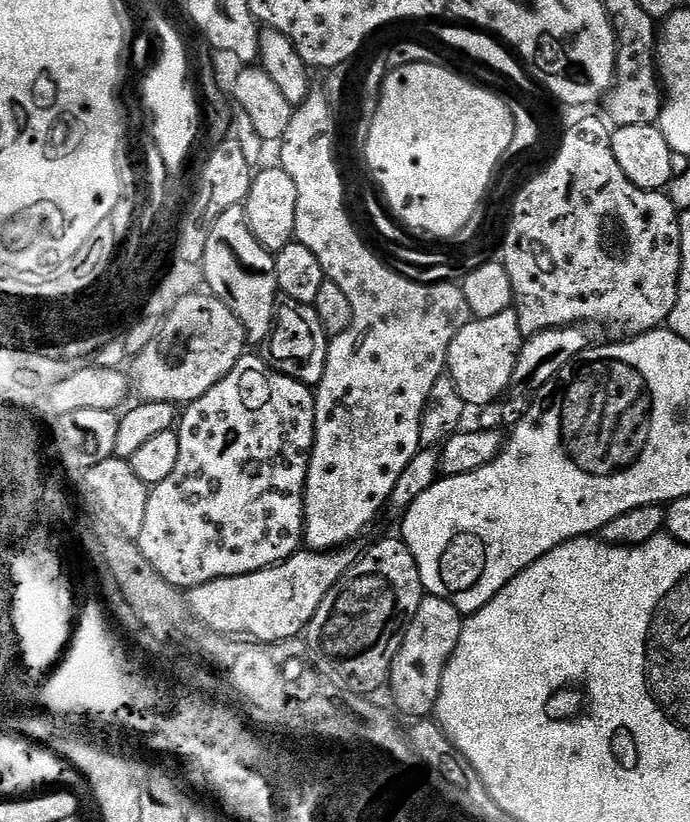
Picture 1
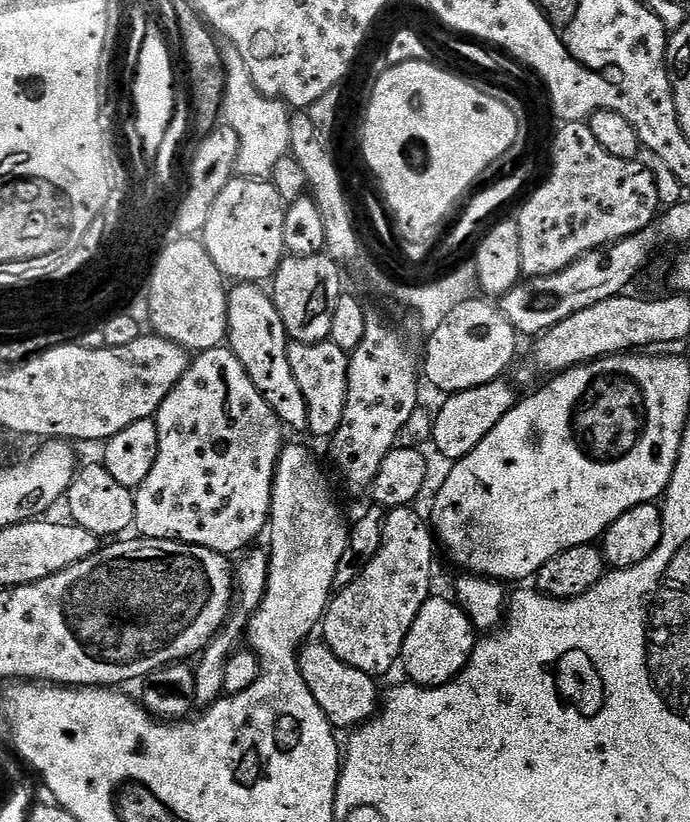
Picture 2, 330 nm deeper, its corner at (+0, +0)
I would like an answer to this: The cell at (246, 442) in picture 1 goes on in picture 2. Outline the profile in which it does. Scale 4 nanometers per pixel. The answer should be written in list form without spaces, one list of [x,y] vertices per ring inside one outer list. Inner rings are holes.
[[[221,346],[199,353],[172,387],[154,419],[158,430],[158,454],[150,474],[146,474],[146,482],[134,492],[135,531],[140,531],[148,542],[173,540],[176,546],[218,552],[229,558],[235,557],[235,552],[243,553],[252,546],[247,544],[254,543],[260,531],[263,528],[265,531],[270,524],[272,476],[280,460],[282,425],[254,382],[250,382],[231,347]]]

